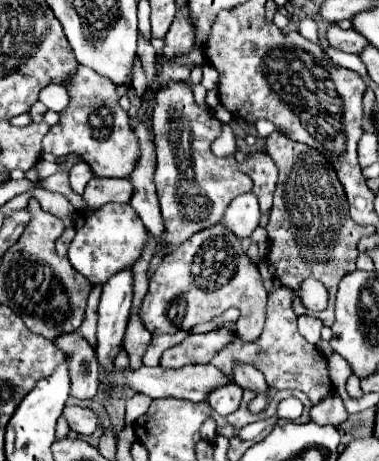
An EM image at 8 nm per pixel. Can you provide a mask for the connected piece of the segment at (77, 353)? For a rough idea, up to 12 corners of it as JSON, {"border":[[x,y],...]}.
{"border":[[77,331],[55,337],[75,399],[99,389],[95,349]]}

